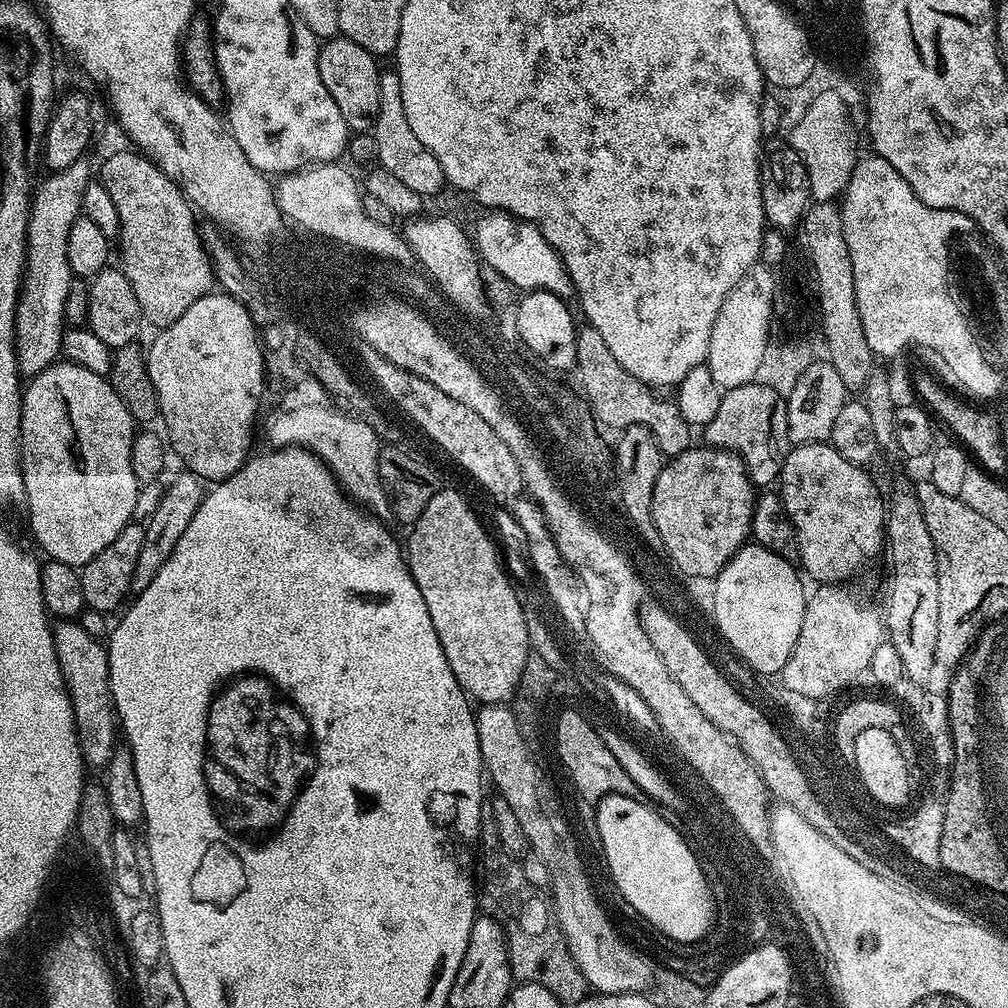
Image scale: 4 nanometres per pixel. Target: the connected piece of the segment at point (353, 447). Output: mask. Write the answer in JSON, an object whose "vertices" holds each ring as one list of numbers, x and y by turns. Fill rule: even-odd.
{"vertices":[[304,404,301,408,288,408,280,412,268,424,268,440,273,449,306,448,332,471,336,483,344,490,349,500,360,506,367,506,377,517,385,512,388,490,382,486,382,478,378,474,378,462,382,441,376,437,376,432,366,422,367,419,357,418,344,410,337,410,324,404]]}

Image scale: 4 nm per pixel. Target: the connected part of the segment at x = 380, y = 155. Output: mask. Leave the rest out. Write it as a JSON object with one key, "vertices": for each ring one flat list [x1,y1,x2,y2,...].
{"vertices":[[394,70,380,73,380,97,378,98,378,118,371,134,377,140,377,152,374,155,379,167,390,170,409,190,414,190,422,198,436,196,446,188,444,171,438,166,438,158,418,142,410,122,406,122,406,106,402,106,402,82]]}

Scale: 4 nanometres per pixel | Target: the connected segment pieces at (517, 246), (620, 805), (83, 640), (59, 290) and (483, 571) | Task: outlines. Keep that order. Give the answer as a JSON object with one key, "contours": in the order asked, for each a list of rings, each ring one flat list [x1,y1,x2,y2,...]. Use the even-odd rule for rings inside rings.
{"contours":[[[499,210,482,214,476,222,475,230,472,230,472,240,487,267,498,269,520,290,546,291,567,300,575,295,572,279,560,256,549,246,536,224]],[[608,795,596,807,594,832,601,836,611,883,646,923,680,944,692,944,702,939,714,924,708,879,678,829,639,799,635,795,630,798]],[[61,619,52,629,52,637,56,643,64,685,68,687,68,697,72,699,80,753,83,754,84,763,89,769,104,770,118,747,118,721,116,709,112,706,112,691,108,677,108,649,101,641,99,644,78,623,71,619]],[[86,158,71,163,66,168,49,171,48,177,37,183,32,193,32,209,28,219,28,257,24,260,24,282,20,286,20,301,16,307,16,361,24,378,37,376,61,359,60,347,64,341,64,303,66,294,74,282,70,270,70,258,66,258,66,238,70,238,70,226,82,215,84,191,94,176,94,166]],[[451,486,446,492,436,492,434,498,426,502,428,508,422,510,423,519,411,525,408,544,406,540,406,559,414,582,418,582,418,590,422,590,422,602,426,602,426,610,430,610,430,622,434,622,434,630,438,634,442,654,446,662,450,662,452,676,461,688,471,689,486,700,497,700,511,692,523,664,524,621,508,584,496,567,488,540,484,539,468,508,461,504,464,495,463,491]]]}

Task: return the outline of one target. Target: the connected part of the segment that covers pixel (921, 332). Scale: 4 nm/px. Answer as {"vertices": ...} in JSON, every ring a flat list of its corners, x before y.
{"vertices":[[875,154,857,159,843,200,844,233,856,275,858,318,862,318,873,357,896,360,913,348,932,356,930,368,936,376,944,372,948,380,956,380,970,394,992,396,1000,380,984,364,980,348,968,336,964,316,956,312,956,304,944,292,944,240,948,240,948,232,956,232,964,224,960,212,926,206,910,190,906,178]]}

